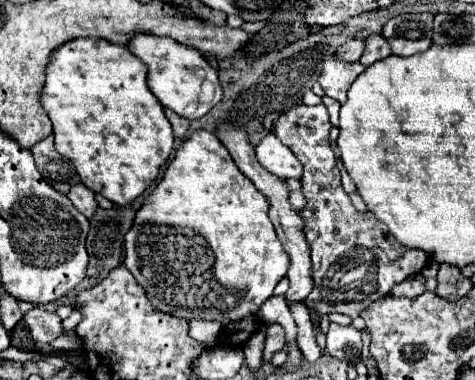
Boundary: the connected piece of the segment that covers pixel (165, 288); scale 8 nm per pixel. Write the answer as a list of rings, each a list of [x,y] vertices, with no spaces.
[[[196,130],[176,150],[174,160],[168,164],[168,168],[164,172],[164,178],[158,182],[154,192],[146,198],[142,208],[136,212],[134,224],[126,232],[126,258],[124,258],[124,264],[132,272],[132,276],[138,280],[138,284],[146,290],[148,298],[156,304],[158,310],[166,310],[168,314],[180,316],[184,320],[200,318],[200,320],[214,320],[214,322],[220,322],[220,324],[238,322],[246,314],[254,314],[254,312],[260,310],[260,306],[272,296],[272,290],[276,288],[276,284],[286,276],[286,270],[288,270],[288,264],[290,264],[290,258],[288,258],[282,242],[278,240],[278,236],[274,232],[274,226],[272,226],[272,222],[268,218],[268,208],[270,208],[270,202],[266,200],[266,196],[262,192],[258,192],[256,186],[238,170],[238,166],[230,158],[228,150],[222,146],[222,142],[212,132]]]

